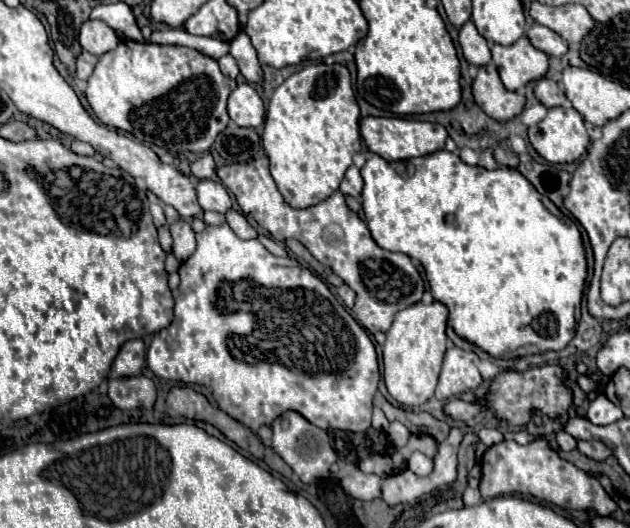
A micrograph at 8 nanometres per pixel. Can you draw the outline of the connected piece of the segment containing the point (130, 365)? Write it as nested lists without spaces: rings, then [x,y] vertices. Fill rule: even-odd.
[[[140,339],[124,343],[120,353],[114,359],[114,365],[110,369],[110,377],[118,379],[118,377],[140,375],[144,361],[146,361],[146,349],[144,349],[144,343]]]

